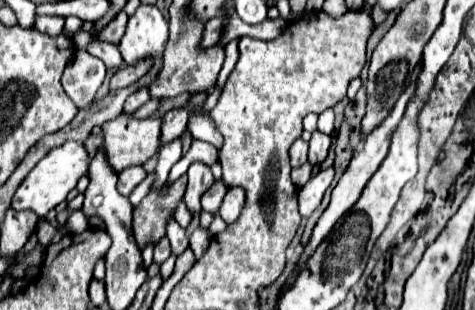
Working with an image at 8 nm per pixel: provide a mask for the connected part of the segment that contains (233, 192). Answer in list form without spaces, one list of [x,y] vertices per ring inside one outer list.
[[[240,186],[238,188],[230,188],[226,192],[224,202],[220,206],[220,212],[218,212],[226,220],[226,224],[234,222],[240,216],[240,212],[244,208],[244,200],[246,200],[246,196],[244,196],[244,190]]]

